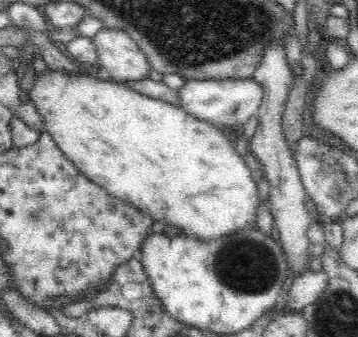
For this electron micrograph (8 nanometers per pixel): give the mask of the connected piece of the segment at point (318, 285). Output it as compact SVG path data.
M323 270L307 271L291 282L291 289L284 296L285 306L291 312L301 313L313 302L319 300L325 288L327 288L327 275L323 273Z

